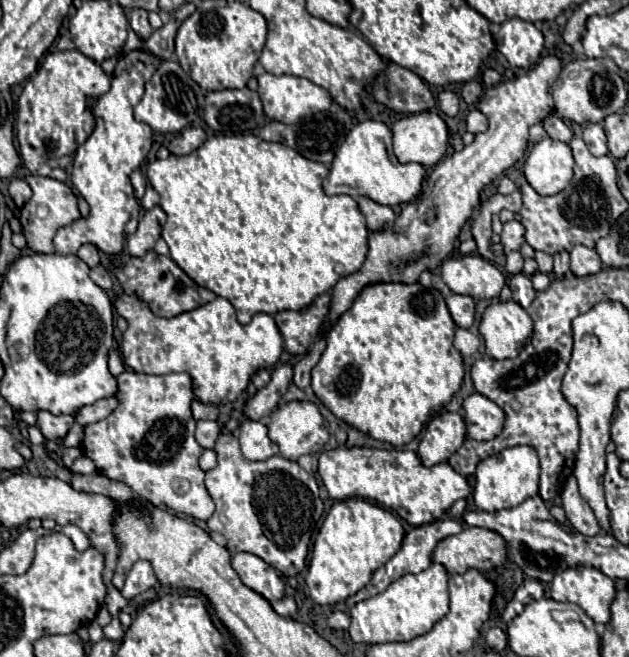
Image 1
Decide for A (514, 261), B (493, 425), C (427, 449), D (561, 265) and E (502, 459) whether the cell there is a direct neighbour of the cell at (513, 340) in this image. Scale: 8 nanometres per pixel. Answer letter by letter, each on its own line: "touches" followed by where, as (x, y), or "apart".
A: apart
B: apart
C: apart
D: apart
E: apart

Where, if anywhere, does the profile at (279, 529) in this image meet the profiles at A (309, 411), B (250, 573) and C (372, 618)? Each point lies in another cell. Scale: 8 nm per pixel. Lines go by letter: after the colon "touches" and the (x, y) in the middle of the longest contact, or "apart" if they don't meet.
A: touches (287, 457)
B: touches (261, 559)
C: apart

